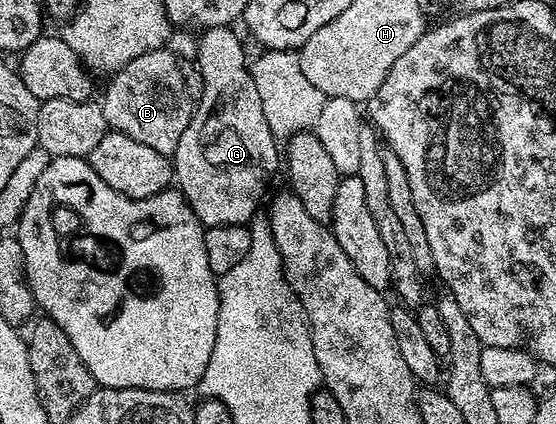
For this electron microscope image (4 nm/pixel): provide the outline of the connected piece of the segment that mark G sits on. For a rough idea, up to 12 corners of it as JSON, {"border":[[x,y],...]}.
{"border":[[229,26],[197,42],[193,118],[171,155],[206,228],[243,226],[279,142]]}

